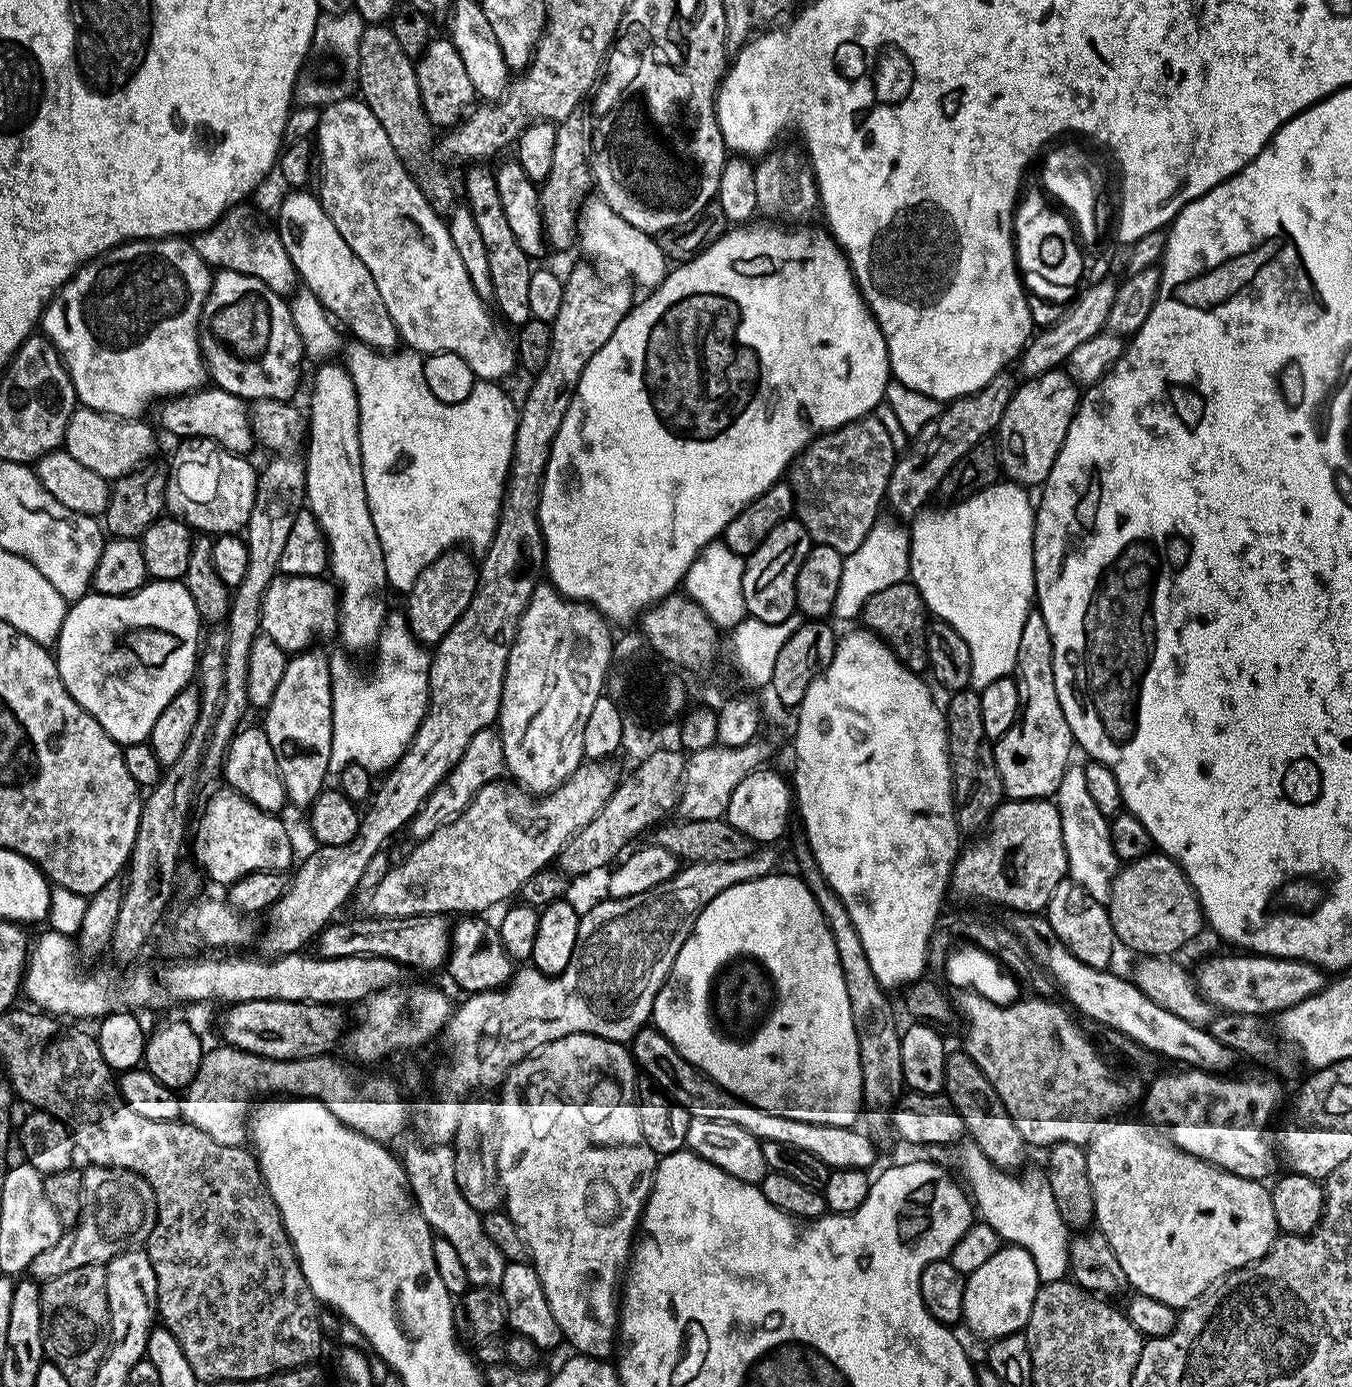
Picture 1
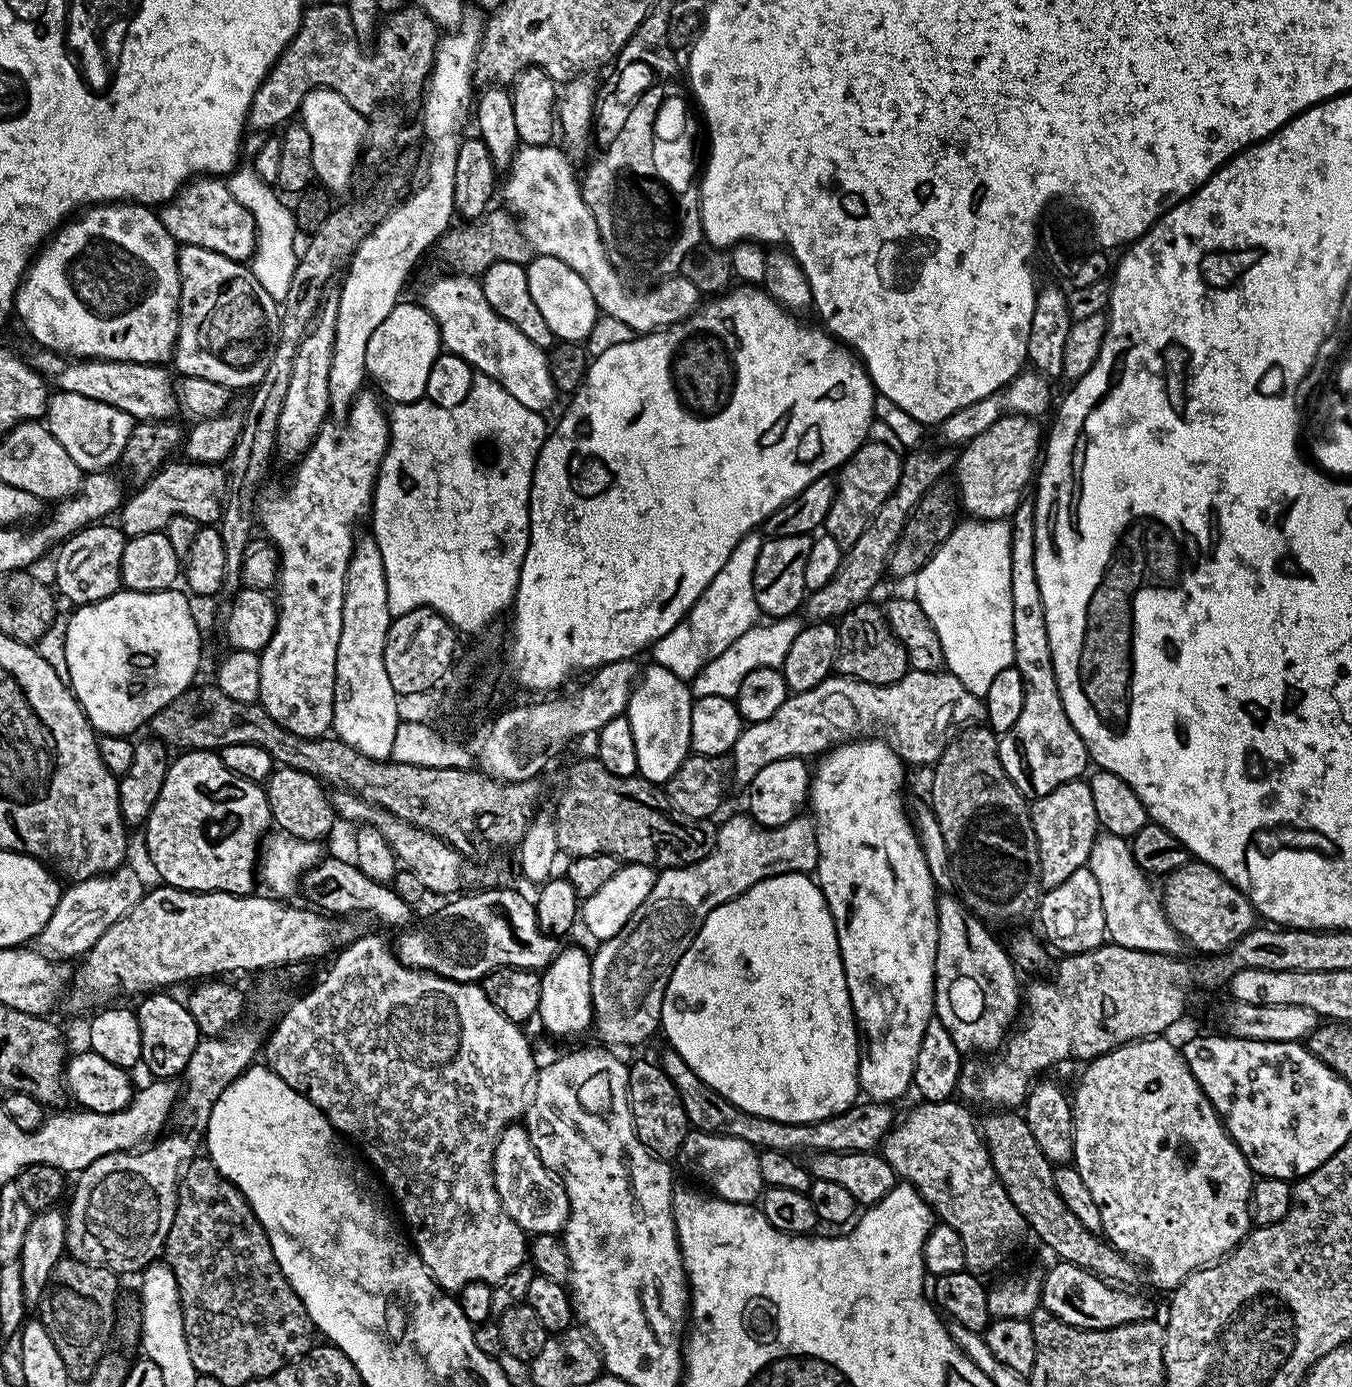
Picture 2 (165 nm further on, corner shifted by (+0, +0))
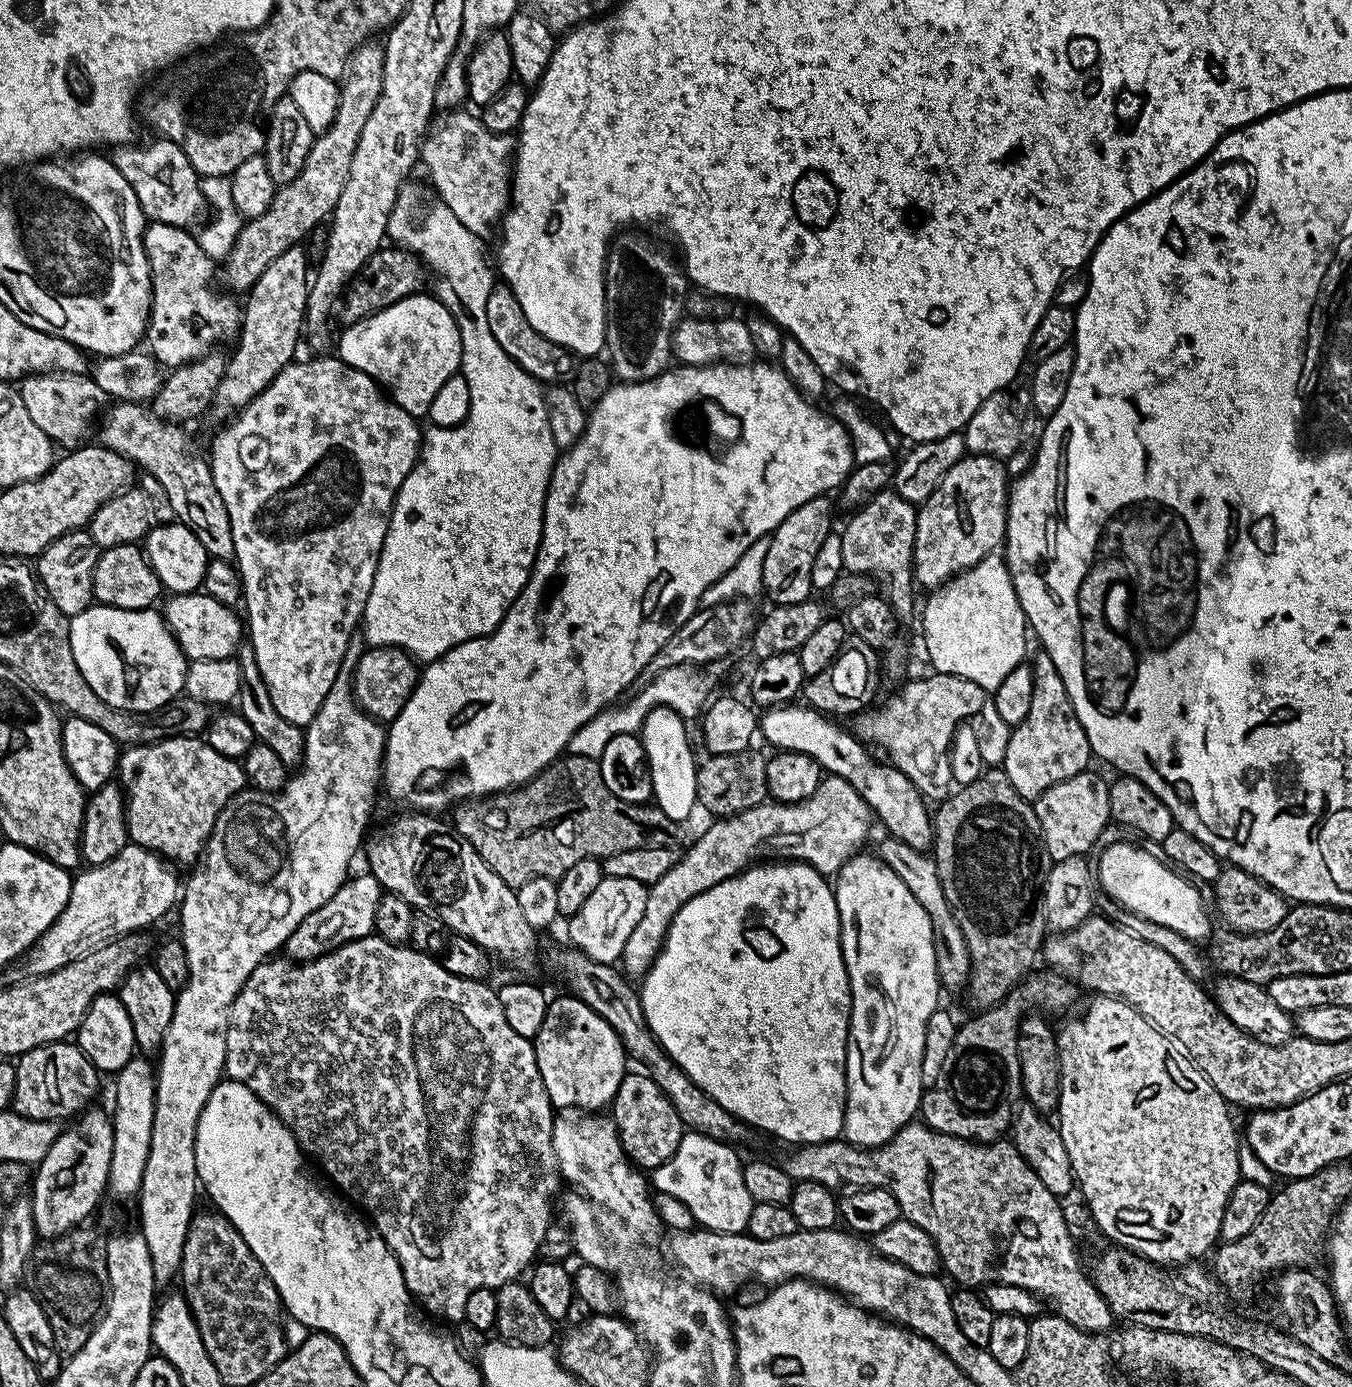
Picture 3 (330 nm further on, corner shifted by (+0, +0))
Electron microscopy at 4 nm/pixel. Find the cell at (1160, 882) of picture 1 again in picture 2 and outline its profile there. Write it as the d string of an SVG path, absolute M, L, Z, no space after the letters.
M1193 859L1163 877L1162 884L1162 903L1170 926L1174 926L1181 941L1188 943L1189 940L1200 954L1225 952L1257 927L1258 913L1248 901L1246 893L1232 885L1218 870L1214 870L1214 866Z

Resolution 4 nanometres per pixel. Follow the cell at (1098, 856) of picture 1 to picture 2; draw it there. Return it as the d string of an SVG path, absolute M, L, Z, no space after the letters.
M1097 835L1086 867L1098 881L1102 893L1102 914L1106 918L1104 927L1111 943L1143 952L1157 952L1167 956L1177 955L1181 950L1180 935L1170 926L1164 913L1161 897L1152 889L1153 881L1134 862L1132 845L1123 836Z

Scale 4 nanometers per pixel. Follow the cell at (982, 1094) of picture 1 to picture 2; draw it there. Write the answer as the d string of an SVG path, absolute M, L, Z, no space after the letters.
M996 1110L988 1115L992 1116L986 1117L984 1124L982 1120L984 1144L1006 1194L1010 1194L1010 1202L1018 1206L1018 1214L1028 1223L1031 1235L1036 1235L1056 1255L1057 1261L1082 1266L1109 1282L1124 1282L1120 1280L1132 1272L1125 1253L1116 1251L1097 1233L1086 1230L1072 1211L1066 1210L1066 1202L1058 1198L1054 1186L1054 1165L1038 1150L1038 1142L1034 1142L1034 1134L1030 1134L1023 1115L1012 1110Z

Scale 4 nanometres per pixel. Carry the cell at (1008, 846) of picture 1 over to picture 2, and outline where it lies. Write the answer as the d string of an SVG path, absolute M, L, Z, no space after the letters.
M1071 780L1050 790L1050 794L1035 797L1031 801L1030 811L1038 842L1040 886L1047 890L1066 882L1066 878L1070 878L1074 870L1085 867L1090 858L1090 850L1098 835L1098 825L1088 780Z

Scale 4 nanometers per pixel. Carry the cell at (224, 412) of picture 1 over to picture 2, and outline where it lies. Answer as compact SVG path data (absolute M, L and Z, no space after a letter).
M37 347L35 351L36 353L30 356L32 367L37 368L40 375L61 392L83 394L85 398L94 398L94 402L106 402L106 406L114 406L130 414L136 422L166 420L177 415L175 412L178 412L178 401L174 391L174 376L171 371L167 372L167 367L121 360L65 358L59 352L41 347Z

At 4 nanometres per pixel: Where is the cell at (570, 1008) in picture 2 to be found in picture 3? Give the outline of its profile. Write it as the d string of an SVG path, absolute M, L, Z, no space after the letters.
M567 995L560 996L557 1000L549 999L546 1018L542 1018L542 1030L538 1030L534 1037L538 1074L542 1074L542 1082L546 1086L546 1094L552 1100L553 1109L583 1110L592 1114L597 1110L607 1109L616 1097L626 1071L626 1053L618 1034L597 1012L590 1010L590 1006L586 1006L586 1002L582 1002L579 996Z

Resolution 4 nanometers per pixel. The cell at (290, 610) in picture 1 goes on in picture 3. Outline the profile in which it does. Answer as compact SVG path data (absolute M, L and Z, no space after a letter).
M203 591L172 594L163 601L162 615L172 631L172 637L178 642L178 646L184 651L189 661L202 658L226 658L235 657L238 649L245 639L246 628L236 617L235 607L218 602L210 598Z

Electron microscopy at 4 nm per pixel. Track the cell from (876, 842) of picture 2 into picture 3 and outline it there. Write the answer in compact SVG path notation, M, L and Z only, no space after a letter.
M857 854L849 857L834 877L834 891L840 919L840 945L844 955L844 965L848 971L848 985L852 991L852 1017L848 1023L848 1053L844 1067L844 1073L848 1079L848 1103L844 1106L842 1136L849 1144L856 1144L860 1148L877 1148L886 1144L890 1138L894 1138L894 1134L898 1134L898 1130L913 1123L914 1117L920 1111L920 1102L926 1091L922 1082L922 1046L926 1046L926 1022L930 1022L930 1014L934 1014L934 1010L941 1003L942 985L940 975L936 973L934 930L930 926L930 914L926 914L926 910L922 910L918 898L914 898L914 894L910 894L906 882L902 882L902 878L898 878L898 874L894 874L894 870L890 870L890 866L882 863L879 855L864 855Z

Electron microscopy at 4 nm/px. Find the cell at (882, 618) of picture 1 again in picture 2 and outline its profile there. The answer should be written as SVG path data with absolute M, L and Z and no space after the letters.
M865 602L854 606L839 617L836 624L838 646L836 647L835 671L867 684L893 684L910 671L904 645L888 625L885 609L879 604Z

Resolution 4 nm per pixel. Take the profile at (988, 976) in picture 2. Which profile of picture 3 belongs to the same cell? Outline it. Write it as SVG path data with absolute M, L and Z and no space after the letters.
M884 838L878 849L878 855L882 863L890 866L890 870L894 870L894 874L898 874L898 878L902 878L902 882L906 882L910 894L914 894L914 898L918 898L922 910L926 910L926 914L930 914L930 926L934 930L936 973L940 975L941 985L945 989L963 989L968 982L970 954L966 946L966 938L950 910L950 902L946 902L946 894L942 894L942 882L938 878L935 859L927 851L914 846L906 846L906 842L891 838Z

